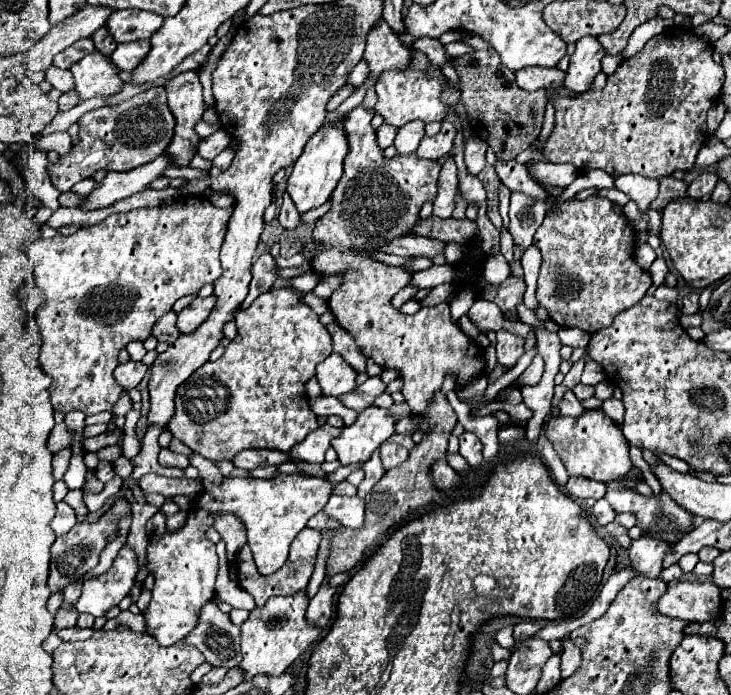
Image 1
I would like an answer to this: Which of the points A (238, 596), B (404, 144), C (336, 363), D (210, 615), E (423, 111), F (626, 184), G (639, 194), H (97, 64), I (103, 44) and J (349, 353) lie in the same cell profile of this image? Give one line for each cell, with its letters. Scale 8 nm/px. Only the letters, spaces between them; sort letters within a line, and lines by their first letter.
A
B
C
D
E
F G
H
I
J

